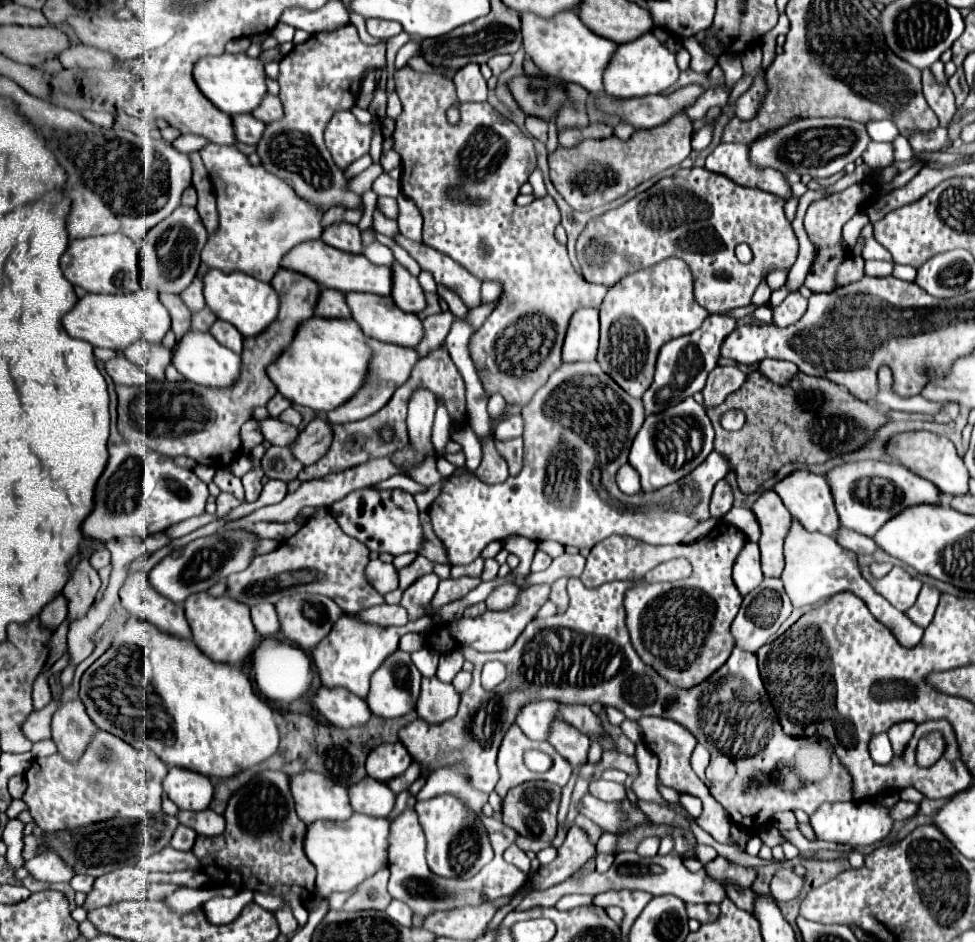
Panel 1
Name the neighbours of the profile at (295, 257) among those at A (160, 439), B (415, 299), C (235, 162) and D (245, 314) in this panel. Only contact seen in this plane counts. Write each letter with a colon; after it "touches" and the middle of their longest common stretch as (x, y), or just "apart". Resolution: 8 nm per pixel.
A: touches (302, 274)
B: touches (391, 280)
C: touches (294, 246)
D: apart

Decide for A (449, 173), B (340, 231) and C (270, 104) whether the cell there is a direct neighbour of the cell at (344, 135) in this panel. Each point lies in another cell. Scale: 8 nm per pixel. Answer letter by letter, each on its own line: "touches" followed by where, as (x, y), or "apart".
A: apart
B: apart
C: apart

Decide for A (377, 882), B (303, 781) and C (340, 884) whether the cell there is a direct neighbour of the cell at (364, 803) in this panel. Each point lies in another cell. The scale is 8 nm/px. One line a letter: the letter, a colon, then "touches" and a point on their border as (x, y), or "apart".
A: apart
B: touches (349, 800)
C: touches (369, 814)

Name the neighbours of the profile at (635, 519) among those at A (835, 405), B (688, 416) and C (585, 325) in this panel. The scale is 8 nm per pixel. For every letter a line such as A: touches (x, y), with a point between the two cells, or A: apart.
A: touches (724, 457)
B: touches (686, 474)
C: touches (579, 361)

